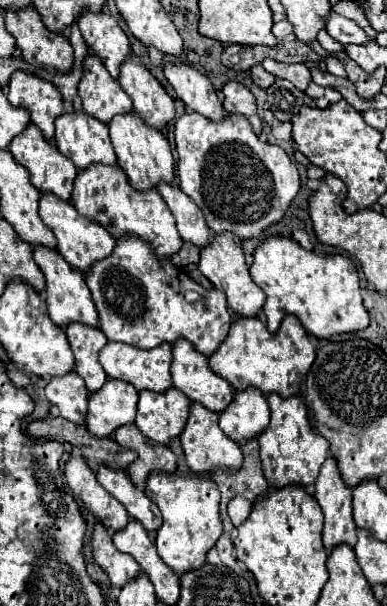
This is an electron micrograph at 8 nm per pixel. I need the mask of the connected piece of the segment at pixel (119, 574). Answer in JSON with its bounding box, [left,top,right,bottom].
[91,523,141,587]

